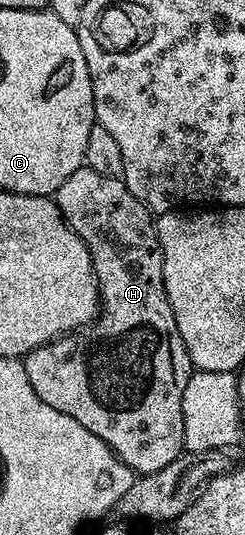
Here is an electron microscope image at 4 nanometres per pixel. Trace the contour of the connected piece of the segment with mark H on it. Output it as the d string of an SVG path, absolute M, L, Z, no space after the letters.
M86 165L79 166L74 172L74 176L68 177L66 184L62 184L62 188L56 190L54 201L56 207L62 212L66 224L70 224L70 228L88 245L88 250L92 253L92 267L96 273L96 282L100 285L102 309L91 326L82 330L74 330L62 338L55 338L53 342L47 342L45 346L34 348L24 355L22 361L26 368L26 376L30 376L30 388L34 388L34 392L38 392L38 396L42 400L46 400L46 404L50 404L50 408L54 408L58 412L66 412L66 416L70 416L70 420L78 420L78 424L82 424L82 428L94 432L94 436L101 438L137 475L158 472L158 468L166 468L166 464L170 464L185 453L182 398L194 367L186 352L186 344L182 344L182 336L178 336L178 324L174 324L174 312L170 308L170 300L166 296L164 273L162 272L162 248L158 244L154 215L137 200L134 192L130 192L130 188L126 188L123 177L102 176L102 172L94 172Z

